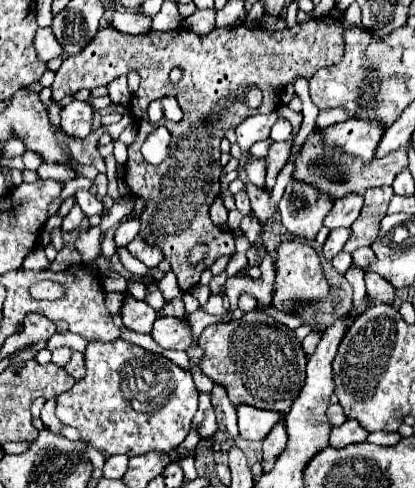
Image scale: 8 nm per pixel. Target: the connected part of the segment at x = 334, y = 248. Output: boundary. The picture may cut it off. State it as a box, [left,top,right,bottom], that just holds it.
[323,227,351,259]

